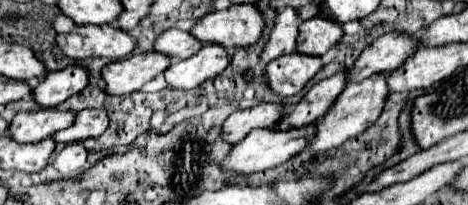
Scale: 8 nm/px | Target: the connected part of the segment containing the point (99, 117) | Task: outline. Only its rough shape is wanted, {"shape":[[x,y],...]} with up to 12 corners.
{"shape":[[81,110],[73,126],[57,132],[57,142],[101,136],[109,126],[103,110]]}

